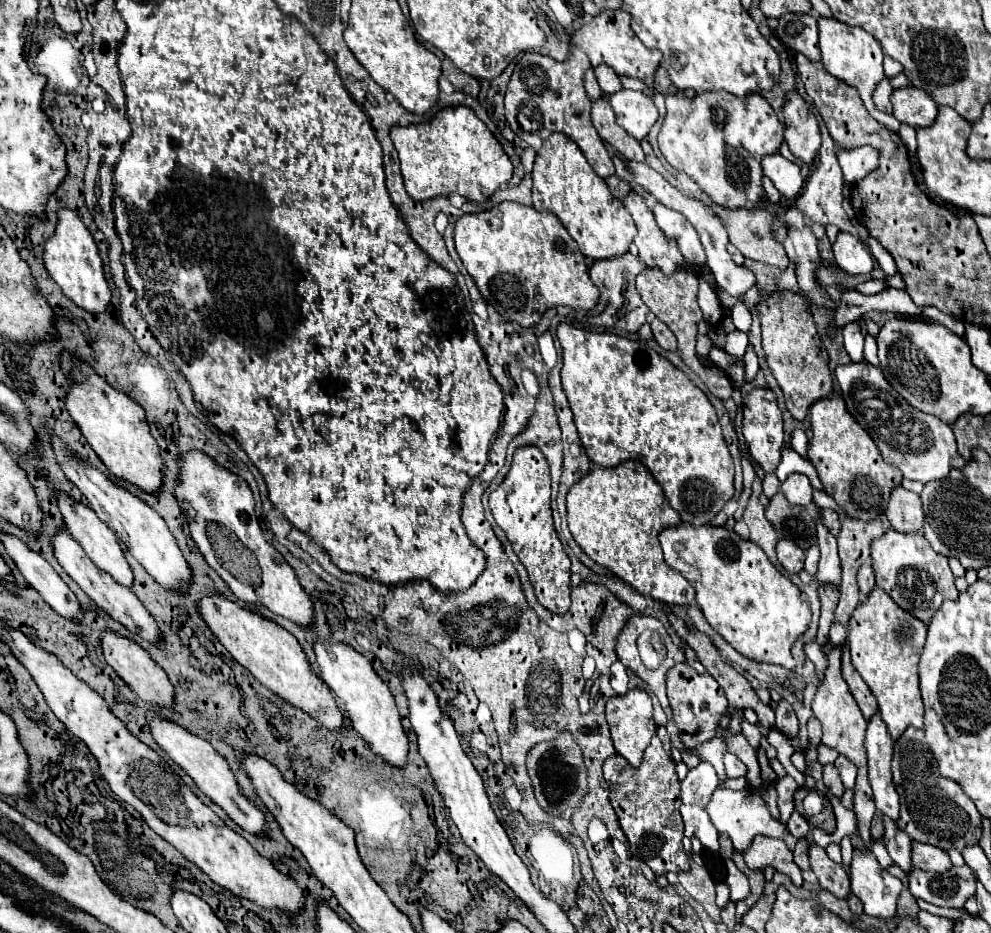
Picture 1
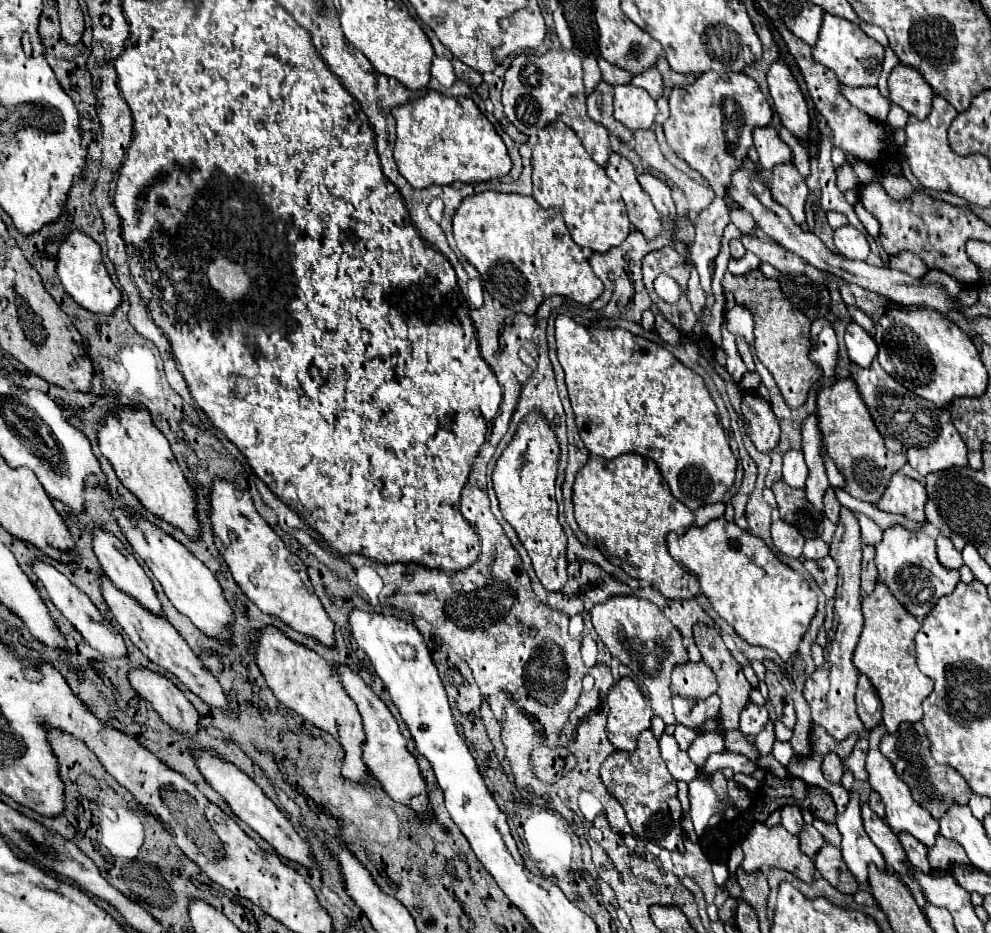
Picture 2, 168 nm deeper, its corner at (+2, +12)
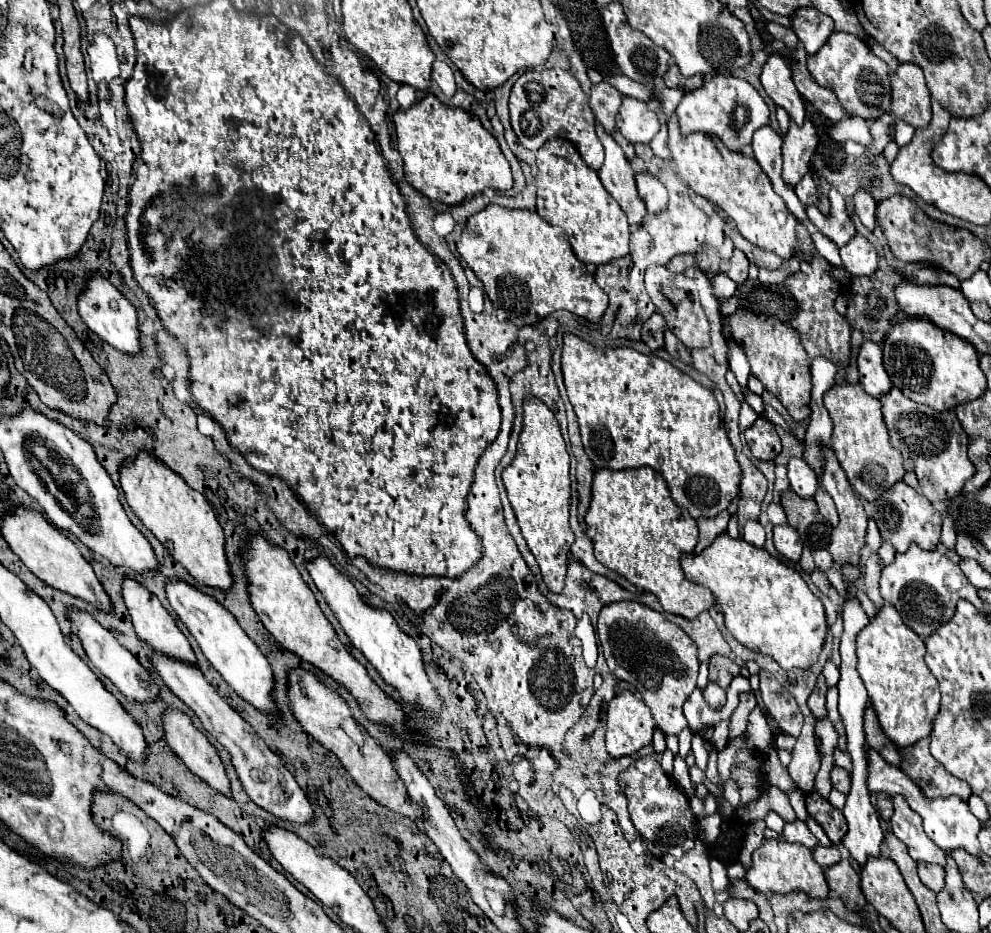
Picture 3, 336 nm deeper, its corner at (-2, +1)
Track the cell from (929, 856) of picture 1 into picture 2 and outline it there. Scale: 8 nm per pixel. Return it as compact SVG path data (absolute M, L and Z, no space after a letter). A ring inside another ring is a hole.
M941 834L937 836L937 844L933 848L929 848L929 862L935 870L949 870L955 866L967 866L967 868L975 870L975 866L969 862L965 850L961 850L961 846L957 842L941 838Z

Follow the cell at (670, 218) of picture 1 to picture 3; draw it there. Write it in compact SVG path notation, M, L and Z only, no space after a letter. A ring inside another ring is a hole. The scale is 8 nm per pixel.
M647 173L635 175L635 181L637 181L639 197L647 205L649 215L661 213L661 209L665 209L665 205L669 203L669 195L667 195L665 185L659 179L655 179L653 175L647 175Z

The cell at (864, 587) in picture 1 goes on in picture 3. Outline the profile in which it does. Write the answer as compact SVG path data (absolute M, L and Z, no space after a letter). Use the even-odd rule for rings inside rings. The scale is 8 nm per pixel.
M871 555L863 567L863 579L865 579L865 587L867 587L867 595L869 599L875 603L877 609L883 607L883 597L879 595L879 577L881 577L881 569L883 569L883 561L877 555Z

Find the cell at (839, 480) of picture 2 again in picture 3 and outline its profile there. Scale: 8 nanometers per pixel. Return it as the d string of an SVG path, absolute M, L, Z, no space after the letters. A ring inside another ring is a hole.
M869 519L869 529L867 529L867 547L871 551L875 551L879 545L881 545L881 533L879 533L879 527L875 523L875 519Z

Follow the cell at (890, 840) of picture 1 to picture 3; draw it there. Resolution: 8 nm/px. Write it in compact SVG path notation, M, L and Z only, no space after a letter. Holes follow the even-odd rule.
M921 861L919 863L919 877L935 893L939 893L945 885L945 869L941 865L925 865Z

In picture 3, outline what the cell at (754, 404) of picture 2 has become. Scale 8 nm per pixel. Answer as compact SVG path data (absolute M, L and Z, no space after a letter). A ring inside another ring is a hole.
M757 417L757 421L749 429L745 429L745 439L747 439L747 445L755 459L771 461L781 453L779 435L777 435L773 423L769 423L763 417Z

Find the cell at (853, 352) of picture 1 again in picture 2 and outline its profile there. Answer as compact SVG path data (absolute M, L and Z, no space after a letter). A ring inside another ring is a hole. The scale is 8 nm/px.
M851 322L845 332L845 344L847 344L847 352L849 352L851 362L861 368L869 368L877 356L875 340L855 322Z

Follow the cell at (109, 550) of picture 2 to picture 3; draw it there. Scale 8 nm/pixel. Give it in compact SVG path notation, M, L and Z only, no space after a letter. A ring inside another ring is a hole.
M123 577L123 599L125 599L125 605L127 605L127 611L133 619L133 627L135 627L135 633L147 643L151 645L155 651L161 651L169 657L181 657L181 661L187 661L187 663L195 663L195 655L191 651L191 645L187 641L187 637L181 633L181 629L177 627L177 623L173 621L173 617L165 611L165 607L161 605L161 601L149 593L141 583L133 581L131 577Z

